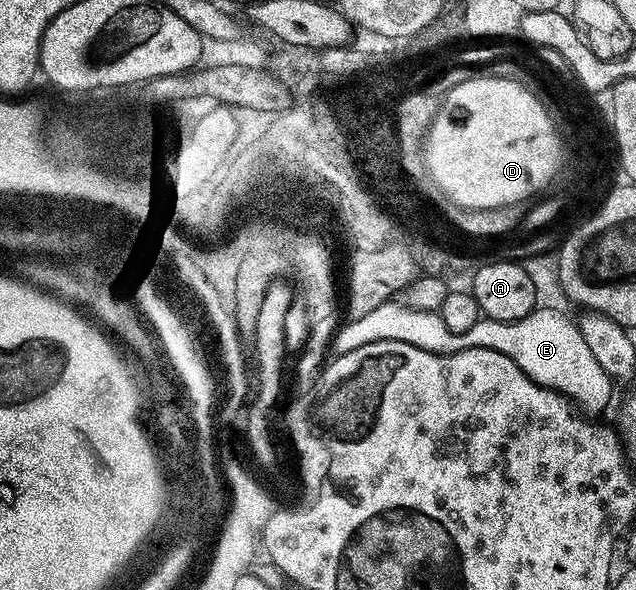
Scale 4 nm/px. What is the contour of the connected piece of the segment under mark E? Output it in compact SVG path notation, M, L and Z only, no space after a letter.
M392 299L364 317L344 322L336 330L331 349L338 356L381 340L404 341L440 355L465 348L495 349L511 357L537 384L569 396L589 415L599 415L608 407L615 386L584 342L576 322L567 313L559 311L534 308L531 314L517 322L499 322L483 317L469 331L455 334L443 324L440 312L412 309Z

